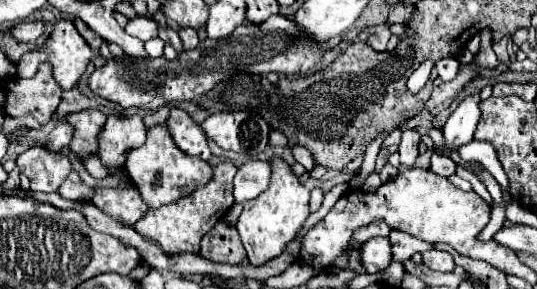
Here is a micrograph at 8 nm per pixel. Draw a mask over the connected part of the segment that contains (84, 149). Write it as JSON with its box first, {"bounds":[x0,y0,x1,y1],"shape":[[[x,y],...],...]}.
{"bounds":[67,109,105,159],"shape":[[[83,109],[79,113],[67,115],[67,121],[75,127],[75,137],[69,143],[71,151],[81,159],[97,151],[97,133],[105,123],[105,113],[99,109]]]}

